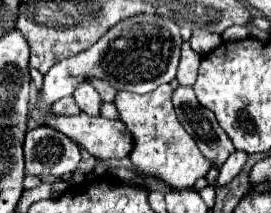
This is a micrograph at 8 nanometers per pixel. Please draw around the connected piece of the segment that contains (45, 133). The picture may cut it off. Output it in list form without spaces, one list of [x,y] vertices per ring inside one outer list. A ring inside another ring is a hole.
[[[36,126],[24,140],[26,174],[64,176],[72,174],[80,162],[78,146],[62,132],[50,126]]]

